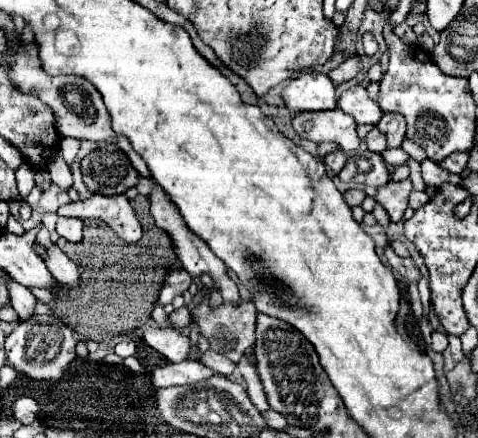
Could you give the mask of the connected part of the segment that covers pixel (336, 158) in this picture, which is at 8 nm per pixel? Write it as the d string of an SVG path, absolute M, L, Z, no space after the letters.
M335 151L335 153L325 155L325 157L323 157L323 161L325 161L325 165L327 165L335 175L337 175L337 173L341 171L341 167L345 167L347 157L345 157L345 153L343 153L343 151Z

